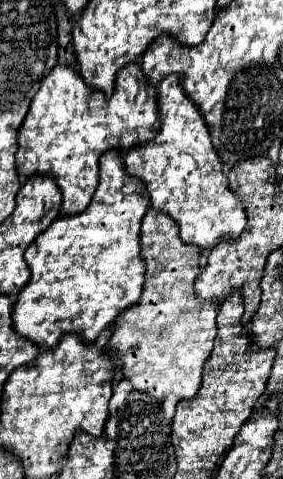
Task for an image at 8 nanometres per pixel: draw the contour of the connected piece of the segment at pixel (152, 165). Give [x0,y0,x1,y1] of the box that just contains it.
[125,74,247,248]

